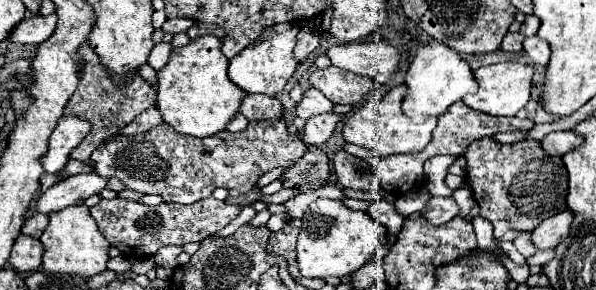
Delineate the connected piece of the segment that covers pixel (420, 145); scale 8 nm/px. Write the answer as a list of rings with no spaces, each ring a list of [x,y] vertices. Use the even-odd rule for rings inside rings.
[[[404,83],[396,85],[386,95],[372,97],[358,111],[354,111],[354,115],[344,125],[344,131],[342,131],[344,133],[344,141],[360,145],[360,147],[366,147],[366,149],[374,151],[380,157],[424,151],[424,147],[432,139],[432,129],[436,127],[436,119],[428,119],[422,125],[416,125],[416,123],[408,121],[406,115],[402,113],[402,109],[400,109],[400,105],[402,105],[402,101],[406,97],[406,91],[408,91],[408,87]]]

